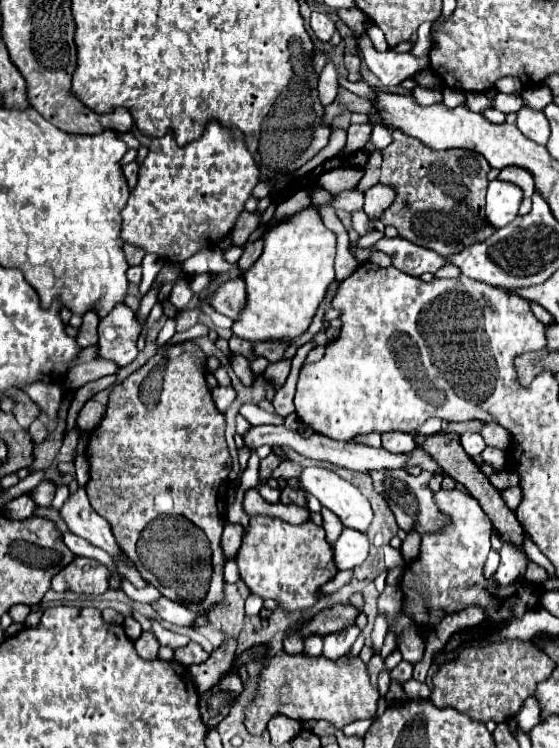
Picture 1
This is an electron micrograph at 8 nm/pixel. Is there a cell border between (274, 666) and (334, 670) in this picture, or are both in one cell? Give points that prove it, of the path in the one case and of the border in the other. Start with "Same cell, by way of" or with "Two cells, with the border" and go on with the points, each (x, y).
Same cell, by way of (304, 665)

